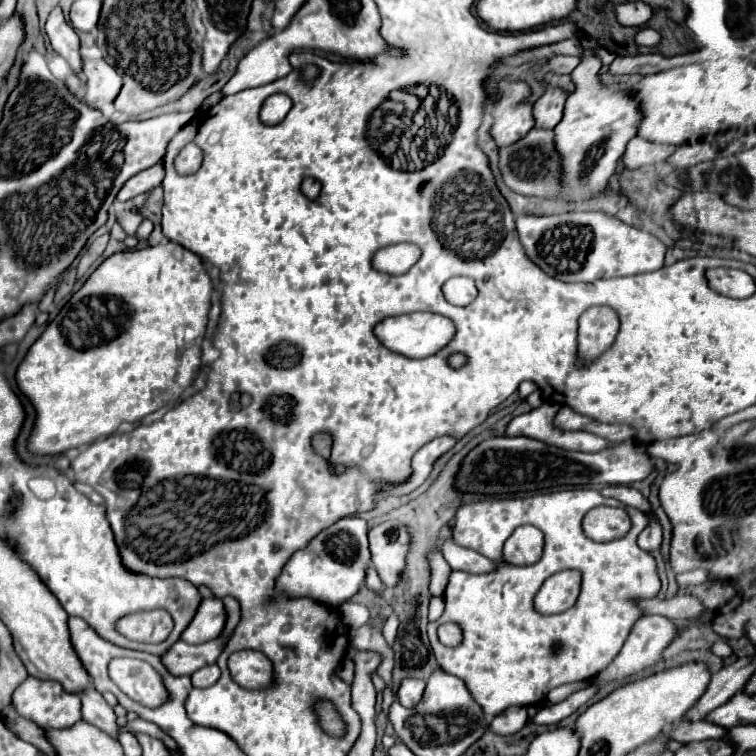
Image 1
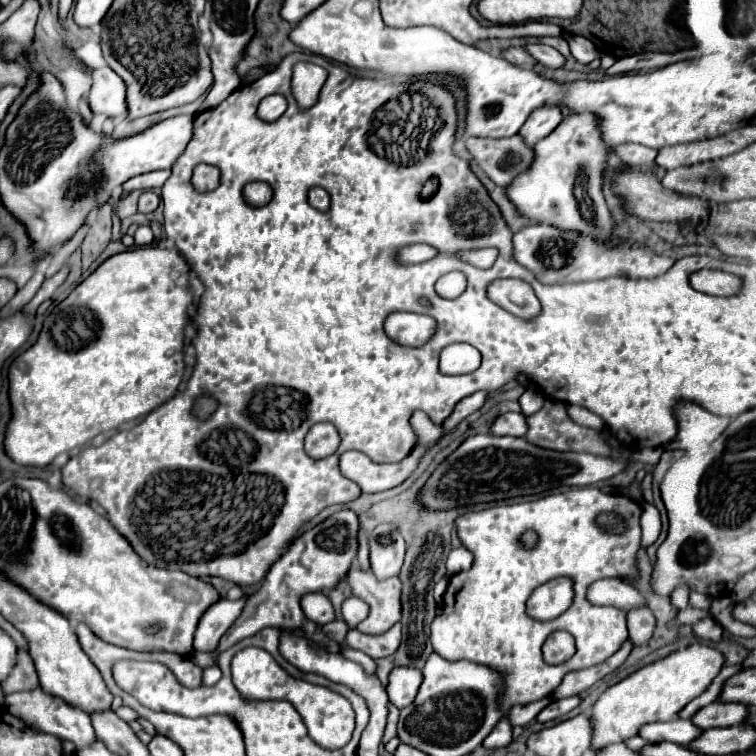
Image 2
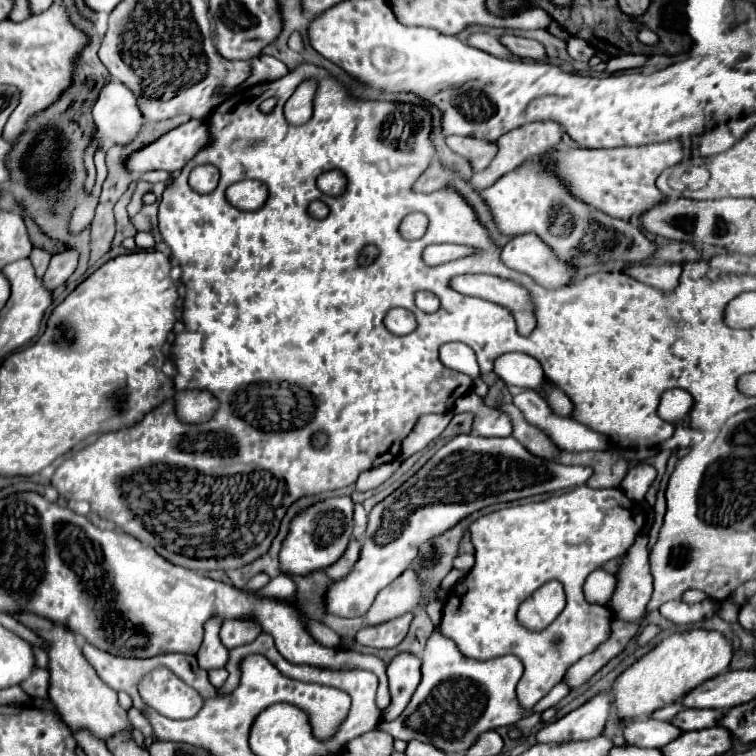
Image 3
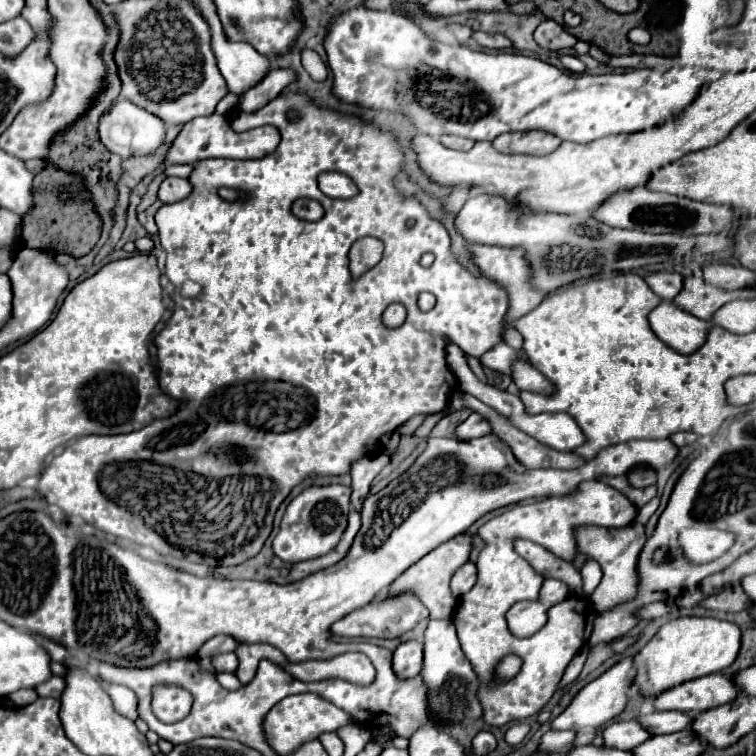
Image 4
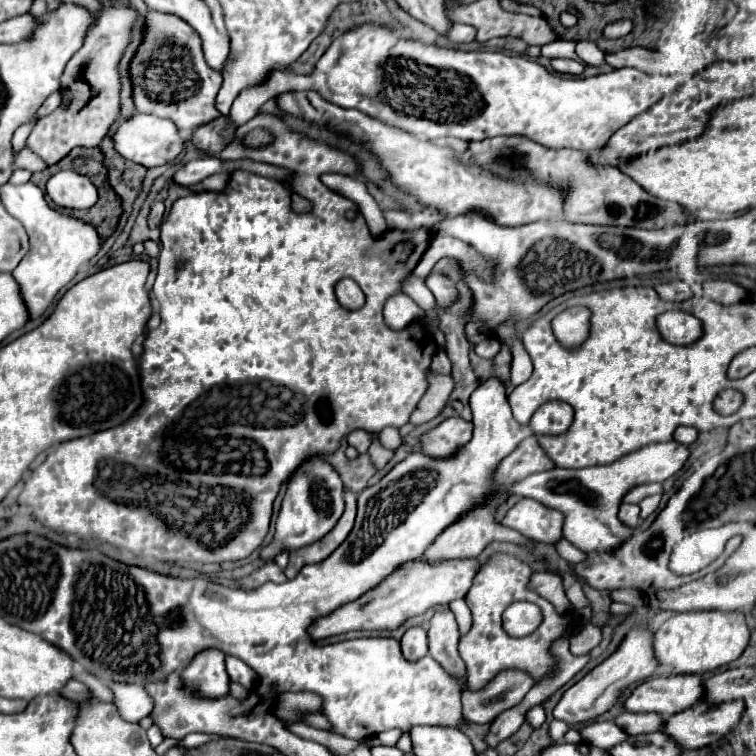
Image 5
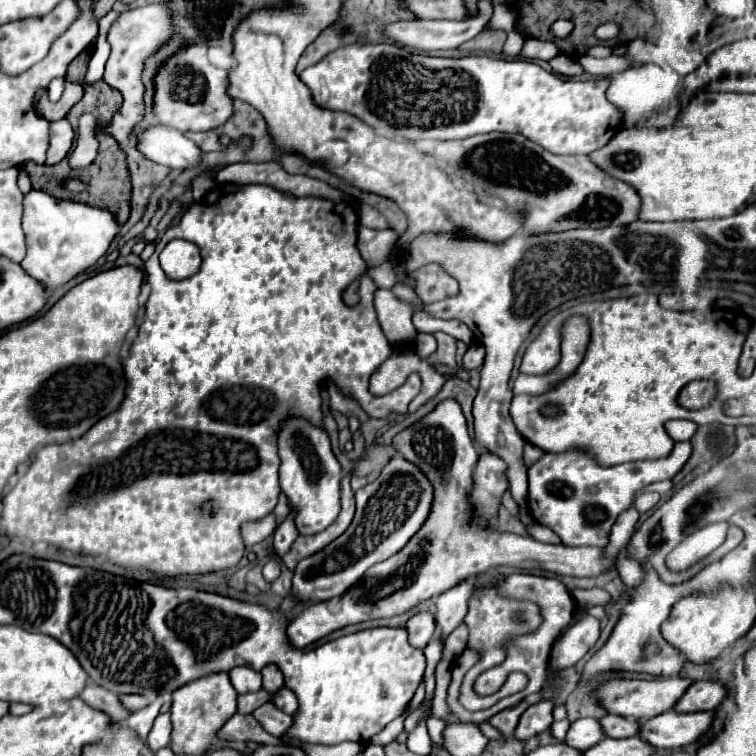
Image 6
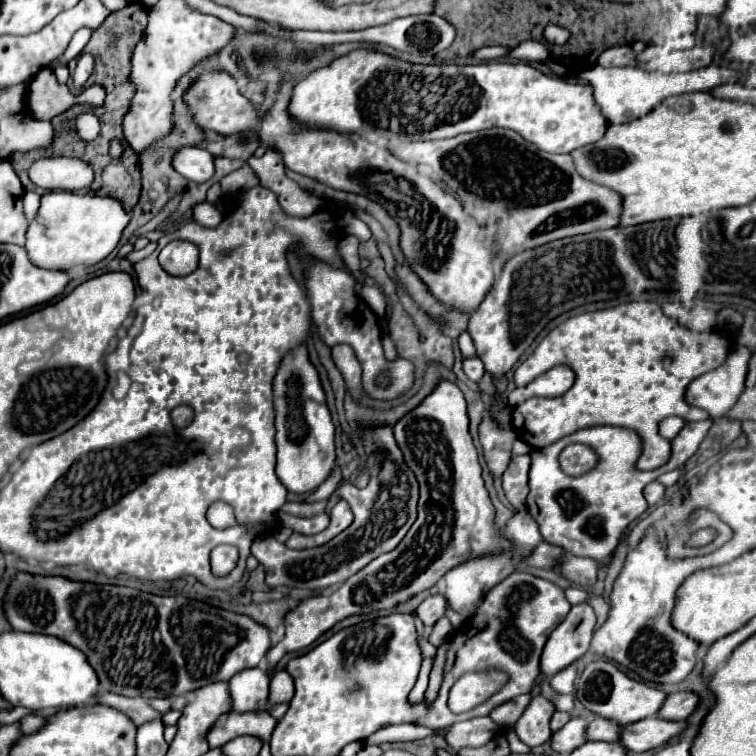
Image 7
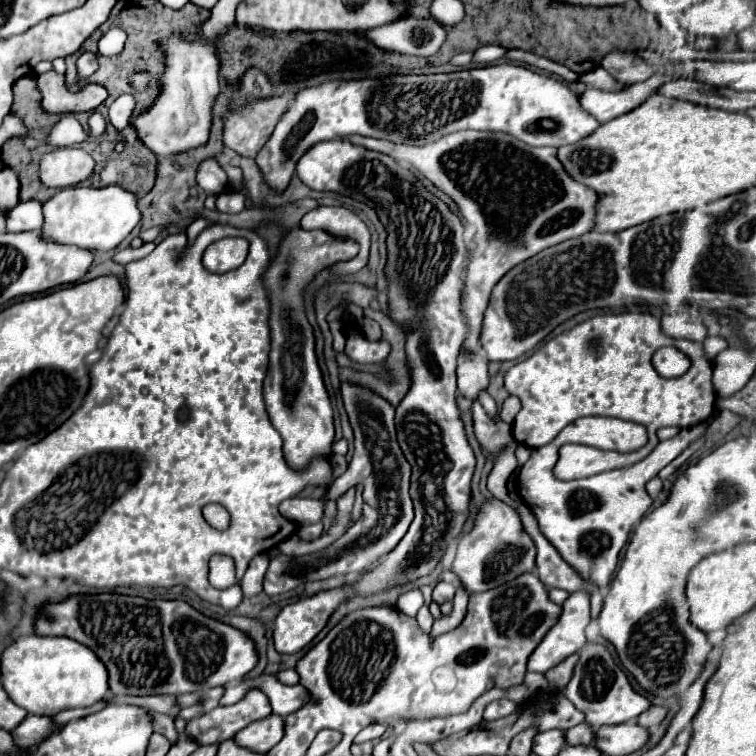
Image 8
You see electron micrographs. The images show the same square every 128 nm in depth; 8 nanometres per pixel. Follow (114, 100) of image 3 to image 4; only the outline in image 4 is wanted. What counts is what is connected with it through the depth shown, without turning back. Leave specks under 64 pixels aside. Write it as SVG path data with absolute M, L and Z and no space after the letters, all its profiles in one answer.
M118 98L112 104L112 108L106 114L100 116L98 132L100 132L100 140L104 142L104 146L110 152L114 152L114 154L118 154L122 158L128 158L128 156L142 156L142 154L154 152L162 144L166 128L164 128L162 120L152 116L144 108L138 108L136 104L132 104L126 98Z

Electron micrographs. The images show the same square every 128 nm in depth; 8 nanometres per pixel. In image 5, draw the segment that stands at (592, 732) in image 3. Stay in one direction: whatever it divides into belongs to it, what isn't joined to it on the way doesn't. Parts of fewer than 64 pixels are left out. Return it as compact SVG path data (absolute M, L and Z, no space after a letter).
M632 628L628 632L628 636L624 638L624 642L618 646L618 650L606 662L596 666L580 682L576 682L572 688L568 688L564 692L562 700L554 708L554 718L562 720L570 726L588 724L588 722L600 718L602 714L606 714L608 710L612 710L616 706L616 702L620 702L624 698L624 690L630 684L644 680L656 672L658 672L658 660L652 650L650 630L648 628Z

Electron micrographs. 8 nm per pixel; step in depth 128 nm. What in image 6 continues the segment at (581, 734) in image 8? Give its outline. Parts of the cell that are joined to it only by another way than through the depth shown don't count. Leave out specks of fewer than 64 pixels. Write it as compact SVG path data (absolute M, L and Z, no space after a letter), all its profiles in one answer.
M606 714L602 720L600 720L606 736L610 738L630 738L630 736L636 736L638 734L638 726L640 722L634 722L634 720L628 720L624 716L618 716L618 714Z

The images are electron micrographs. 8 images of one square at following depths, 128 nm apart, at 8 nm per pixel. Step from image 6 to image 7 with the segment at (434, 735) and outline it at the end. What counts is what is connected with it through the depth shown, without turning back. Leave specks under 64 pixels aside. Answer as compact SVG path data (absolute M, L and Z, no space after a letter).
M400 724L400 726L386 726L378 732L374 732L366 744L382 744L382 742L404 742L404 740L418 740L430 736L434 730L432 728L422 728L422 726L412 726L412 724Z

